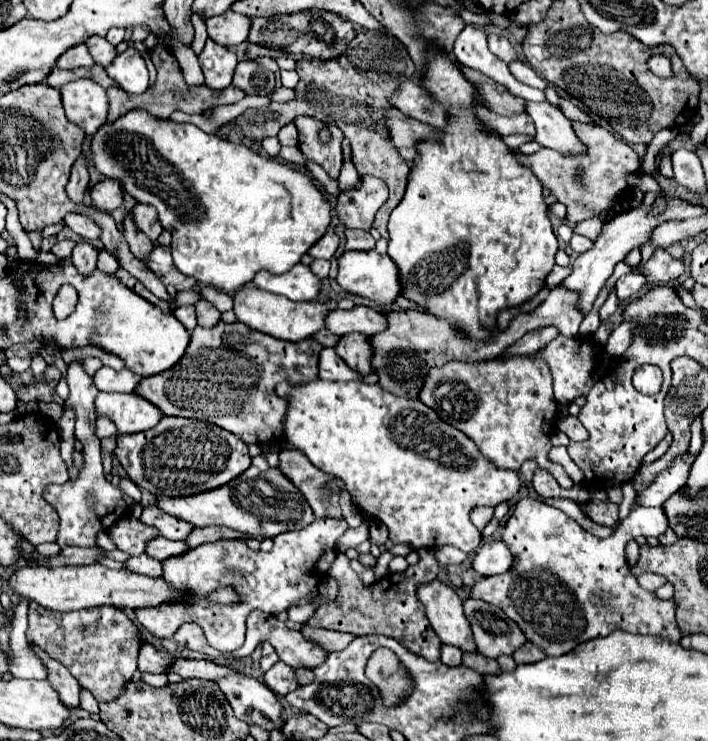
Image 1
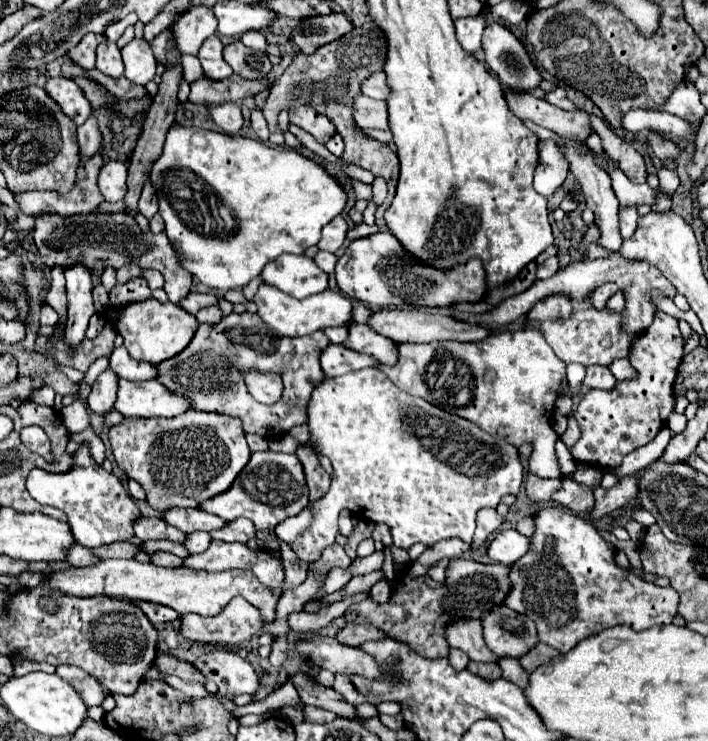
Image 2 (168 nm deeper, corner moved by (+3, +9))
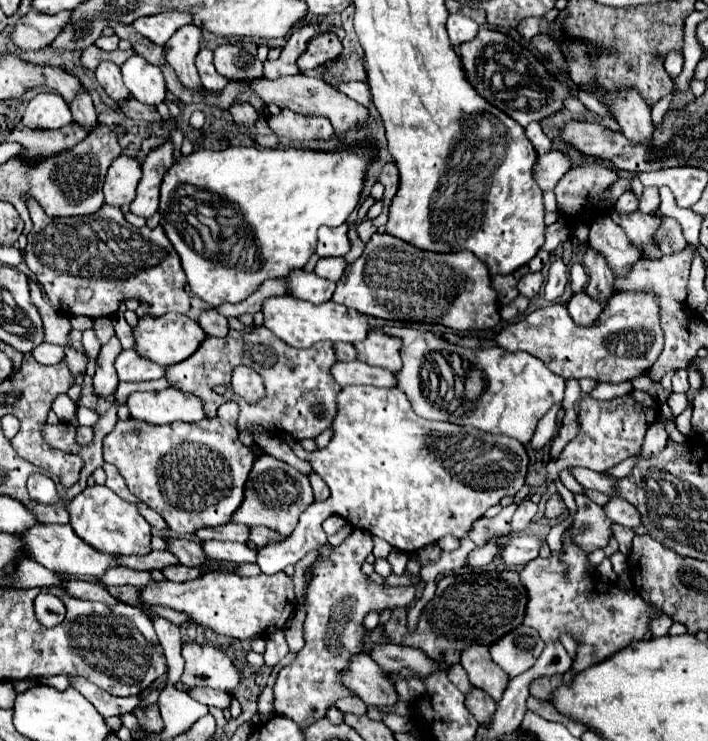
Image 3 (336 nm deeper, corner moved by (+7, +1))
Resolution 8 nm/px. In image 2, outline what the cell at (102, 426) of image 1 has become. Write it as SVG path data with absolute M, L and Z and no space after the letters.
M105 370L95 384L91 386L89 394L89 408L97 414L107 414L117 398L117 376L111 370Z

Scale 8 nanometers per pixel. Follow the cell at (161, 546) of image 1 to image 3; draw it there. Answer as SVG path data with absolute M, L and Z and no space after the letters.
M209 540L209 542L203 542L201 546L207 552L207 556L213 556L217 560L227 560L227 562L237 562L237 564L241 564L241 562L255 564L257 562L255 550L251 550L247 544L241 544L241 542Z

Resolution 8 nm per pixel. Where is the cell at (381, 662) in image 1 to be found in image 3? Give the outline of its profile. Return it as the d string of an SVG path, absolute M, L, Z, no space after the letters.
M357 654L341 674L343 684L367 706L395 706L397 690L387 672L367 654Z

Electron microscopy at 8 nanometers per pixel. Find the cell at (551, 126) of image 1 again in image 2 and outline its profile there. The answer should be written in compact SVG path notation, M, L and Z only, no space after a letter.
M559 136L559 140L561 140L561 142L557 142L557 146L561 148L565 160L569 162L569 170L571 170L571 174L575 176L575 180L579 182L587 206L595 212L595 222L601 226L599 246L603 246L603 248L607 248L607 250L613 250L613 252L619 252L619 248L621 248L619 218L617 218L619 202L617 202L615 192L613 192L609 174L607 174L603 168L599 168L599 166L595 164L595 160L593 160L593 156L591 156L591 150L589 150L589 146L585 144L585 140L569 140L569 136Z

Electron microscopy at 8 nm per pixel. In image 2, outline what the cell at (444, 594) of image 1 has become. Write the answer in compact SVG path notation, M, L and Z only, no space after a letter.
M453 620L445 626L445 638L451 648L463 650L471 660L493 662L499 660L489 648L485 648L479 620Z

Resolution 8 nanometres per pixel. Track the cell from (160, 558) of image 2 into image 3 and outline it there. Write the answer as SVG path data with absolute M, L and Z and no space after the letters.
M183 564L167 566L167 568L163 570L163 574L165 574L167 580L171 580L171 582L187 582L187 580L201 578L201 570L199 570L199 568L189 568L189 566L183 566Z

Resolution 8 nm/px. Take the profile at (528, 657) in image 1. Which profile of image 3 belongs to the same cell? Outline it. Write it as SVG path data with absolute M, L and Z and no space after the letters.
M551 676L551 678L539 678L531 684L531 696L539 698L539 700L551 700L553 692L559 686L559 676Z

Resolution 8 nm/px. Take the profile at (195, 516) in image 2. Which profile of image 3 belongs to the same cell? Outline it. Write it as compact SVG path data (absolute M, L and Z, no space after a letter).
M223 524L217 528L201 528L197 532L201 540L235 540L235 542L247 542L249 540L249 526L243 524Z

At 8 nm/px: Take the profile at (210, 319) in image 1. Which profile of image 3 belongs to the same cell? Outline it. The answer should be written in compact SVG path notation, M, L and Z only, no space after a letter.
M205 310L199 318L199 326L209 334L209 336L219 336L225 338L229 334L229 324L227 318L221 316L217 310Z

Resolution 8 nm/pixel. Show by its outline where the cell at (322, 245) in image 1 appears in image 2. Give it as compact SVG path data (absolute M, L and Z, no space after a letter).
M337 216L333 222L329 222L325 228L323 228L323 236L319 240L319 250L327 250L327 252L335 252L343 240L345 240L345 234L347 234L347 222Z

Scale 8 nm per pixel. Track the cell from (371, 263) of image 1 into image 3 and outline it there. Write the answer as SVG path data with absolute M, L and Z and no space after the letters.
M377 232L367 244L363 254L351 262L337 282L337 290L333 294L333 302L353 308L365 316L375 316L383 320L399 320L411 324L439 324L451 328L455 332L469 332L469 330L493 330L499 322L499 304L497 292L491 286L489 270L477 256L471 252L429 252L419 250L401 238L395 238L387 232Z

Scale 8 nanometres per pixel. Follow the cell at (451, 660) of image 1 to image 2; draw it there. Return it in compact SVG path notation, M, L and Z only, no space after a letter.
M451 648L451 650L449 650L449 662L453 664L455 670L465 670L469 658L465 656L465 652L461 652L461 650L457 650L457 648Z

